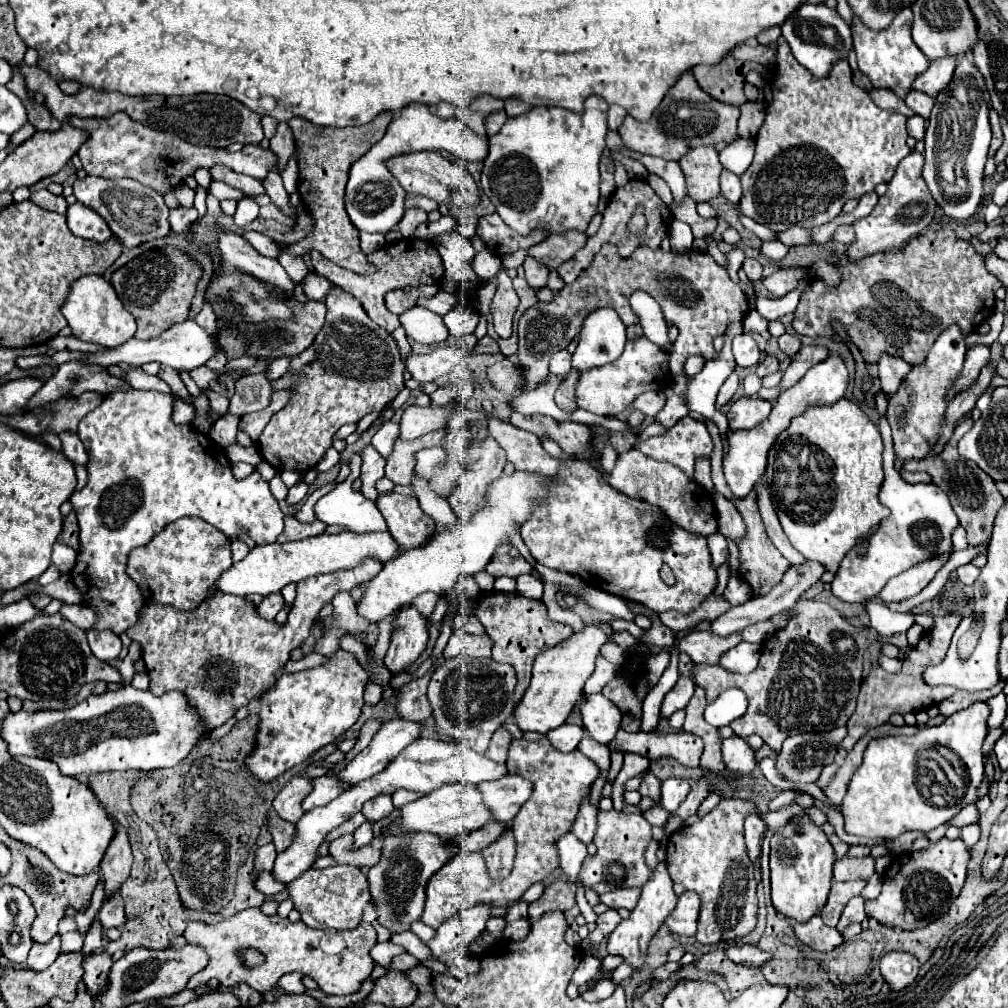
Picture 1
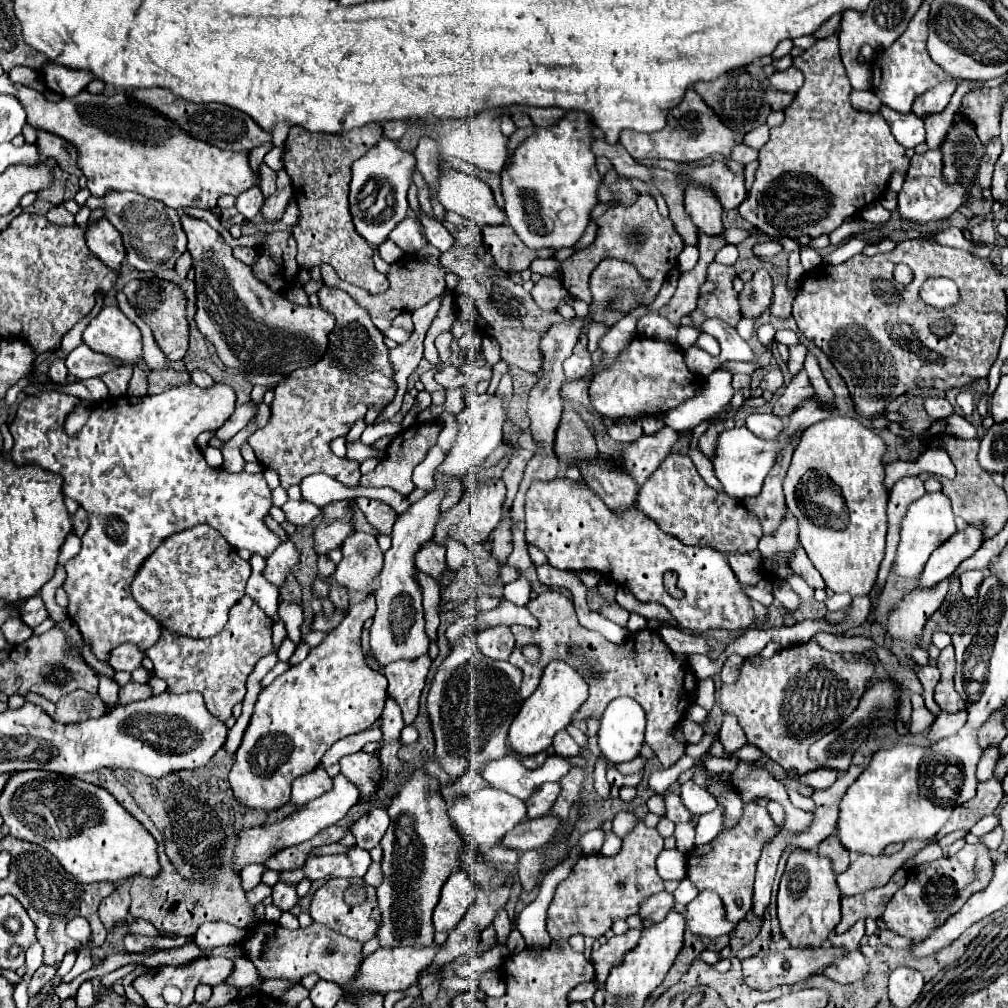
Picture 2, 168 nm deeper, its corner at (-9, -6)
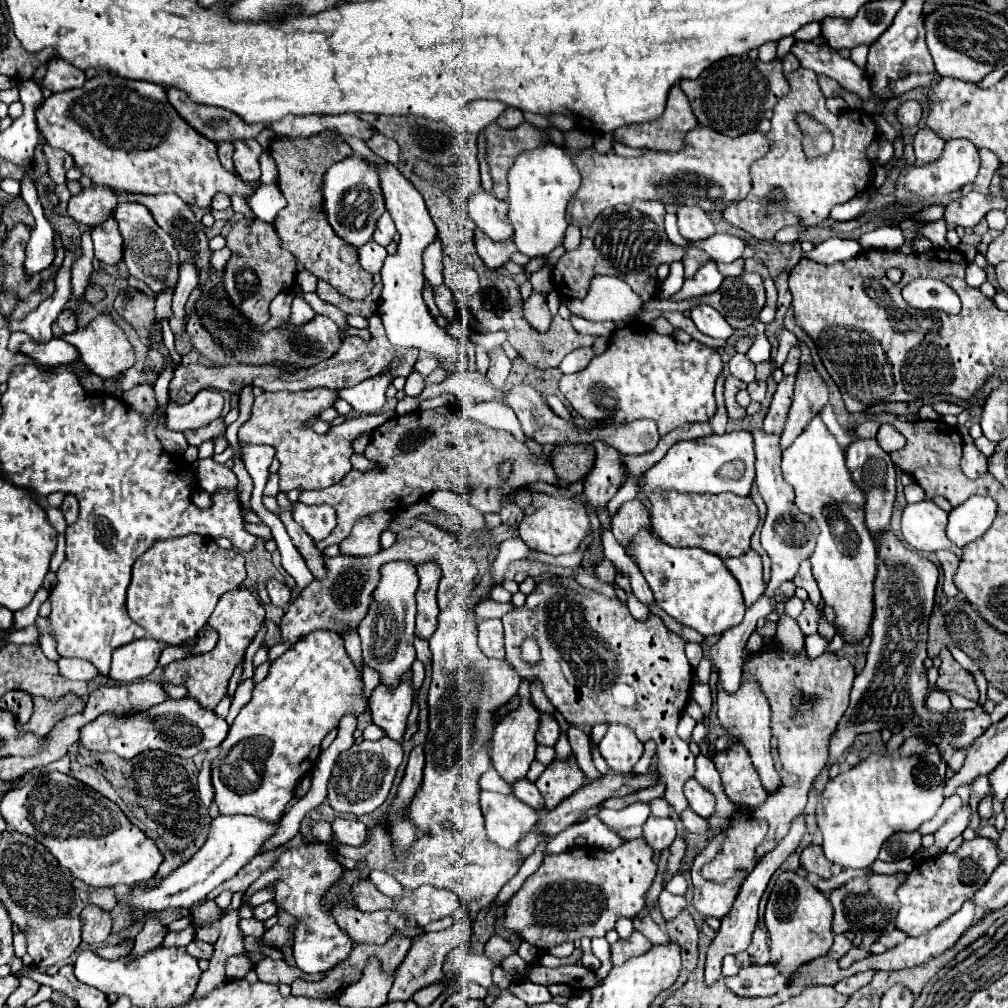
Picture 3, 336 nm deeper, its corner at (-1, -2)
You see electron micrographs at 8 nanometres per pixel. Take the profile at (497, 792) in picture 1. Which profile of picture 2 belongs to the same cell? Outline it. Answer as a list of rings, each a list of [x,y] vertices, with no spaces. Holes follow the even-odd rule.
[[[551,782],[551,784],[541,784],[541,788],[537,788],[537,792],[533,792],[533,796],[529,800],[525,800],[527,806],[527,818],[539,818],[545,816],[549,812],[549,808],[553,806],[557,794],[559,794],[559,784]]]

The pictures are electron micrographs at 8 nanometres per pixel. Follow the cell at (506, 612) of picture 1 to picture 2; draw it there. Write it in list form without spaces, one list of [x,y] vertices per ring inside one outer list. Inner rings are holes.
[[[547,590],[537,598],[529,600],[527,610],[539,620],[539,626],[537,628],[511,626],[511,632],[515,636],[515,650],[509,656],[509,662],[523,670],[521,696],[529,698],[539,684],[543,668],[551,660],[559,658],[571,664],[573,668],[577,668],[587,678],[587,684],[591,686],[591,702],[587,702],[587,706],[581,706],[581,720],[589,716],[601,716],[603,708],[611,700],[619,696],[629,696],[637,700],[645,710],[647,716],[645,742],[651,746],[651,750],[655,752],[655,756],[661,760],[665,768],[675,764],[681,758],[685,746],[675,742],[673,732],[681,722],[685,710],[693,704],[697,682],[693,672],[675,660],[673,652],[661,640],[661,636],[655,630],[641,630],[629,636],[621,646],[615,646],[607,642],[599,632],[591,632],[583,628],[577,620],[571,600],[553,590]],[[529,644],[541,650],[537,662],[529,662],[523,656],[523,648]]]

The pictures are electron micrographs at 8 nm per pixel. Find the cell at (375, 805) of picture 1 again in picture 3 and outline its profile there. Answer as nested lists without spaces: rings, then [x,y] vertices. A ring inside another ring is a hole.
[[[337,818],[331,822],[333,838],[331,842],[313,841],[303,844],[301,848],[289,848],[289,852],[281,854],[281,860],[273,864],[273,868],[265,870],[257,882],[253,882],[245,891],[243,899],[247,900],[250,892],[259,892],[263,888],[273,888],[275,898],[273,902],[277,908],[285,910],[291,914],[297,924],[295,924],[295,944],[293,944],[293,958],[297,966],[305,974],[313,972],[325,972],[345,960],[349,952],[353,950],[353,940],[345,930],[339,928],[335,922],[331,908],[323,906],[323,898],[327,890],[341,878],[343,866],[339,864],[337,856],[337,846],[347,844],[347,846],[361,846],[367,838],[367,828],[359,820],[351,818]]]

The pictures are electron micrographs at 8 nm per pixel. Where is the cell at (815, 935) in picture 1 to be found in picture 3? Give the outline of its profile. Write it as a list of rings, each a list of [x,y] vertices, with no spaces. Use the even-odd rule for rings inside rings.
[[[869,970],[869,972],[861,972],[861,974],[855,974],[855,976],[849,976],[849,978],[841,980],[841,982],[837,982],[837,984],[835,984],[835,990],[841,992],[843,996],[851,996],[851,994],[857,992],[859,988],[867,986],[867,984],[871,982],[871,978],[873,978],[873,972],[871,972],[871,970]]]

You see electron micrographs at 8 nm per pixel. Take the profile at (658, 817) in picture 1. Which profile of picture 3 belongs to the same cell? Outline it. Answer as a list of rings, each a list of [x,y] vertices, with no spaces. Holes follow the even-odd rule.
[[[649,816],[649,820],[643,824],[643,840],[655,850],[655,852],[663,852],[671,846],[671,842],[675,840],[677,830],[675,830],[675,822],[671,818],[657,818],[657,816]]]

